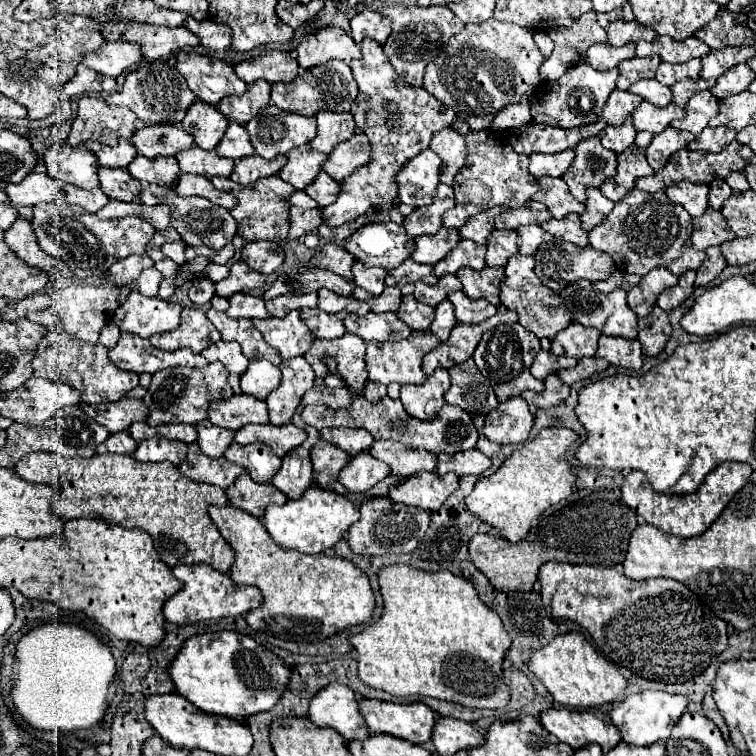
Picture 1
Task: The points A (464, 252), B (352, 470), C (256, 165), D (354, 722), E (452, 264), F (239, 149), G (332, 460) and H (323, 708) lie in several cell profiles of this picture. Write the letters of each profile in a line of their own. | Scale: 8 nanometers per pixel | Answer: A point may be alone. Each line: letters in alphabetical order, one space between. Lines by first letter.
A E
B
C
D H
F
G

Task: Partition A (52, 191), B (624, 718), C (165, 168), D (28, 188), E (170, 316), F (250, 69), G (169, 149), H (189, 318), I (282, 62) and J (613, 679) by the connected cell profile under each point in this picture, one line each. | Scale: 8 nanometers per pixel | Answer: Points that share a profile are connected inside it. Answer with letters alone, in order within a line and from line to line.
A D
B
C
E
F I
G
H
J

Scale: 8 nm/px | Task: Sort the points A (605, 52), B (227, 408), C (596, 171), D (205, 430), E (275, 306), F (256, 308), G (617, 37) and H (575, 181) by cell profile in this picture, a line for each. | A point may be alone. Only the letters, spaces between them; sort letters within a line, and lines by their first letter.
A
B
C H
D
E
F
G

